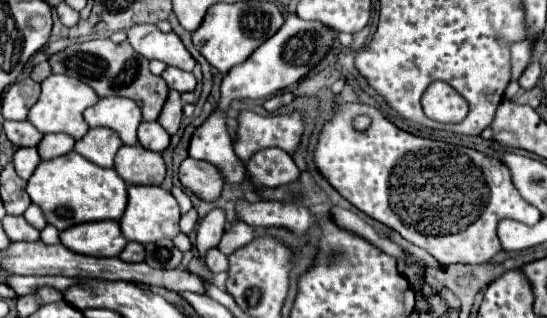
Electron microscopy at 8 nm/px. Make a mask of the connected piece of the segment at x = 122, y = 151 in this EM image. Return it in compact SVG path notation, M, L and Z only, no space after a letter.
M122 145L114 159L114 169L128 185L162 185L166 177L162 155L140 145Z

